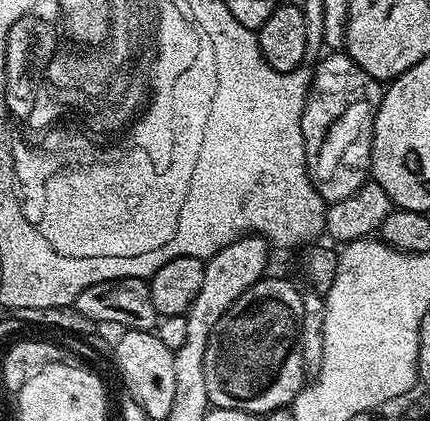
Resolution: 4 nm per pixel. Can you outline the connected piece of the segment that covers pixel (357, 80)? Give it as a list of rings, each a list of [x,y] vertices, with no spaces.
[[[344,52],[326,53],[326,58],[317,66],[317,71],[311,74],[311,81],[307,86],[305,96],[305,107],[303,108],[303,144],[305,145],[305,156],[313,156],[313,152],[317,150],[321,136],[327,128],[327,124],[343,110],[347,108],[347,104],[357,102],[359,98],[381,98],[383,93],[382,83],[376,78],[367,76],[367,72],[363,72],[363,68],[359,68],[359,64],[355,64],[355,60],[351,60],[348,54]]]

